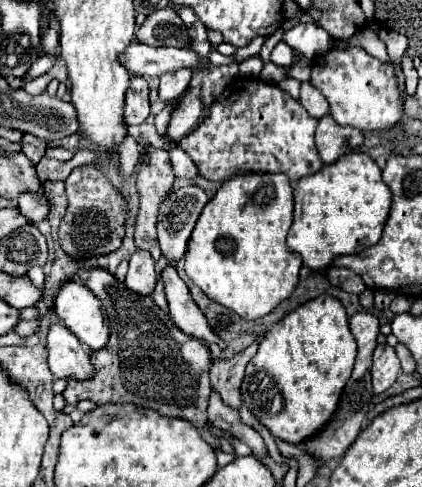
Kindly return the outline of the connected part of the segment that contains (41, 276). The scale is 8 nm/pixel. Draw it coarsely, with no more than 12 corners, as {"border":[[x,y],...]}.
{"border":[[33,266],[26,274],[42,291],[45,274],[41,267]]}

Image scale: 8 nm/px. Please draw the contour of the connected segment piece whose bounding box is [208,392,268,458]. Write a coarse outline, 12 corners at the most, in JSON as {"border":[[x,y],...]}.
{"border":[[212,392],[208,418],[212,426],[230,432],[254,450],[256,458],[268,454],[266,442],[254,428],[226,408]]}

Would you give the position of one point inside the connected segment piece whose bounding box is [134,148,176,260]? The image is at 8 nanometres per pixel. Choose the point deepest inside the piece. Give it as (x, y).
(155, 178)

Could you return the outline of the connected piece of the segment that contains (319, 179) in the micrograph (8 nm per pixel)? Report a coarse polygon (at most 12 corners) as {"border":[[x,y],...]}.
{"border":[[352,152],[294,186],[288,248],[310,270],[374,246],[392,192]]}

